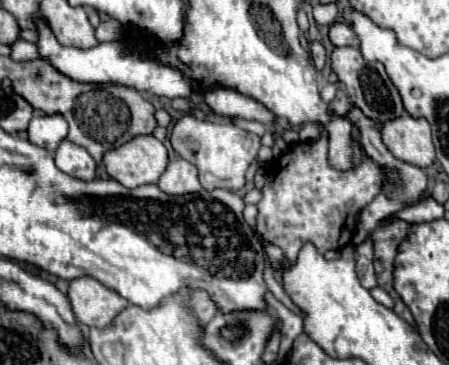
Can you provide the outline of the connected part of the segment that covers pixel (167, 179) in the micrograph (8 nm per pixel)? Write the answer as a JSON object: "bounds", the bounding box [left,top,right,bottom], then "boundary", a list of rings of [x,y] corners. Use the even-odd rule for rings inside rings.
{"bounds":[157,158,201,194],"boundary":[[[183,158],[173,160],[169,164],[169,170],[165,170],[165,174],[159,178],[157,184],[167,194],[191,194],[191,192],[201,190],[197,168]]]}

